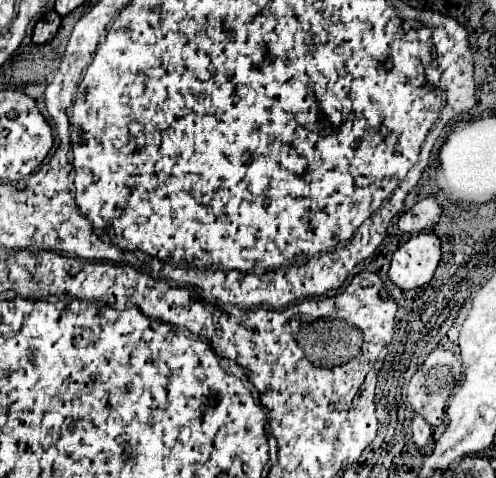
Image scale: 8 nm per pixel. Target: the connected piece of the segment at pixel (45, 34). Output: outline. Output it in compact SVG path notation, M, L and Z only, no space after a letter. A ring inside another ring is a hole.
M52 10L52 12L44 14L44 16L38 20L36 28L34 28L34 36L32 36L32 40L38 42L38 44L50 42L50 40L56 36L58 26L60 26L60 16L58 16L58 12Z

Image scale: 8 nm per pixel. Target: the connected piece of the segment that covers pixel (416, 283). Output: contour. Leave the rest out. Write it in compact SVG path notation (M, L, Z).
M420 232L394 252L388 278L402 290L414 290L432 280L438 262L440 262L438 236Z

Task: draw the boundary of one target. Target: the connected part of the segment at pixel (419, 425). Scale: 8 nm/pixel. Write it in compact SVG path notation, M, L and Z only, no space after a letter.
M416 416L416 418L414 418L414 426L412 426L412 434L414 434L414 442L416 442L418 446L424 446L424 444L428 442L430 434L432 434L432 426L424 424L424 422L422 422L422 416Z

